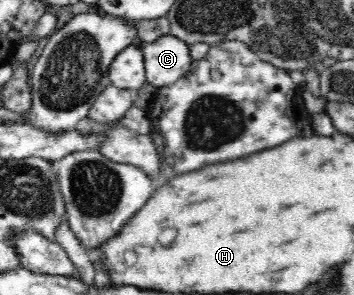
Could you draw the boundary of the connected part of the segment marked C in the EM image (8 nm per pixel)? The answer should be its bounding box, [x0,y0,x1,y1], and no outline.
[141,35,192,89]

